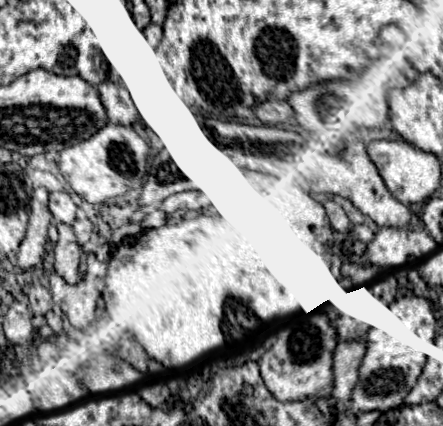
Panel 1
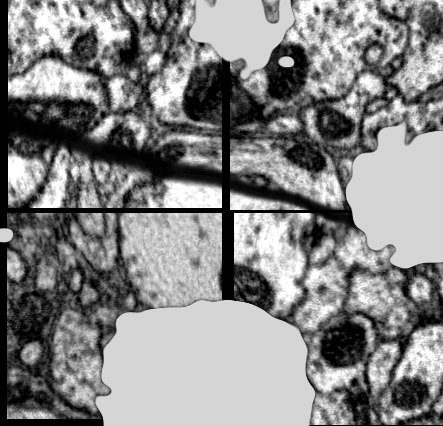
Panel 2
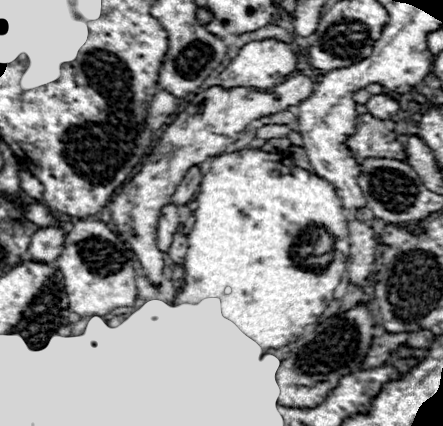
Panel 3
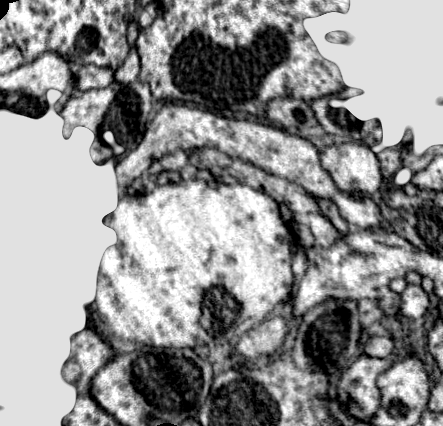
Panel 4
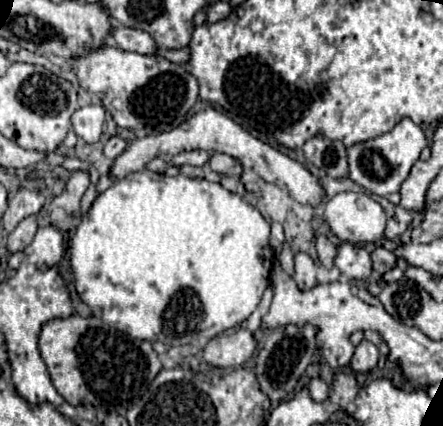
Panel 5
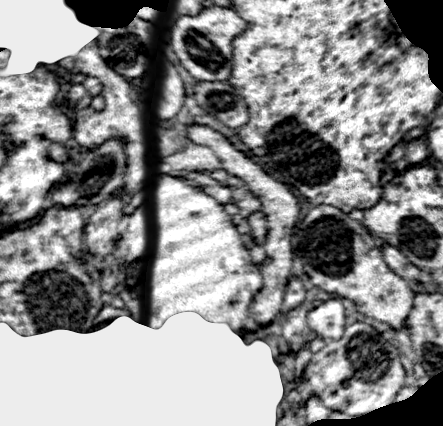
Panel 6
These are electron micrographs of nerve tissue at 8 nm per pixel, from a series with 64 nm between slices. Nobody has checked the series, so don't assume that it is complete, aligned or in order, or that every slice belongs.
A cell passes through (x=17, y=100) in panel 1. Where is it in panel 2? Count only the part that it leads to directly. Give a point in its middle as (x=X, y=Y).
(x=50, y=102)

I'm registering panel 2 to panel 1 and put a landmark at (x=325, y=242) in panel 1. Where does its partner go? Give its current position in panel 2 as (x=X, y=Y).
(x=309, y=232)

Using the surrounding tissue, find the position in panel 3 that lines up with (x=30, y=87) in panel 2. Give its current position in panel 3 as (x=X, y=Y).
(x=6, y=311)

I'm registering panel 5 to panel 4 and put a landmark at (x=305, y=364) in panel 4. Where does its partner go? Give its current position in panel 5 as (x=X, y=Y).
(x=256, y=388)

